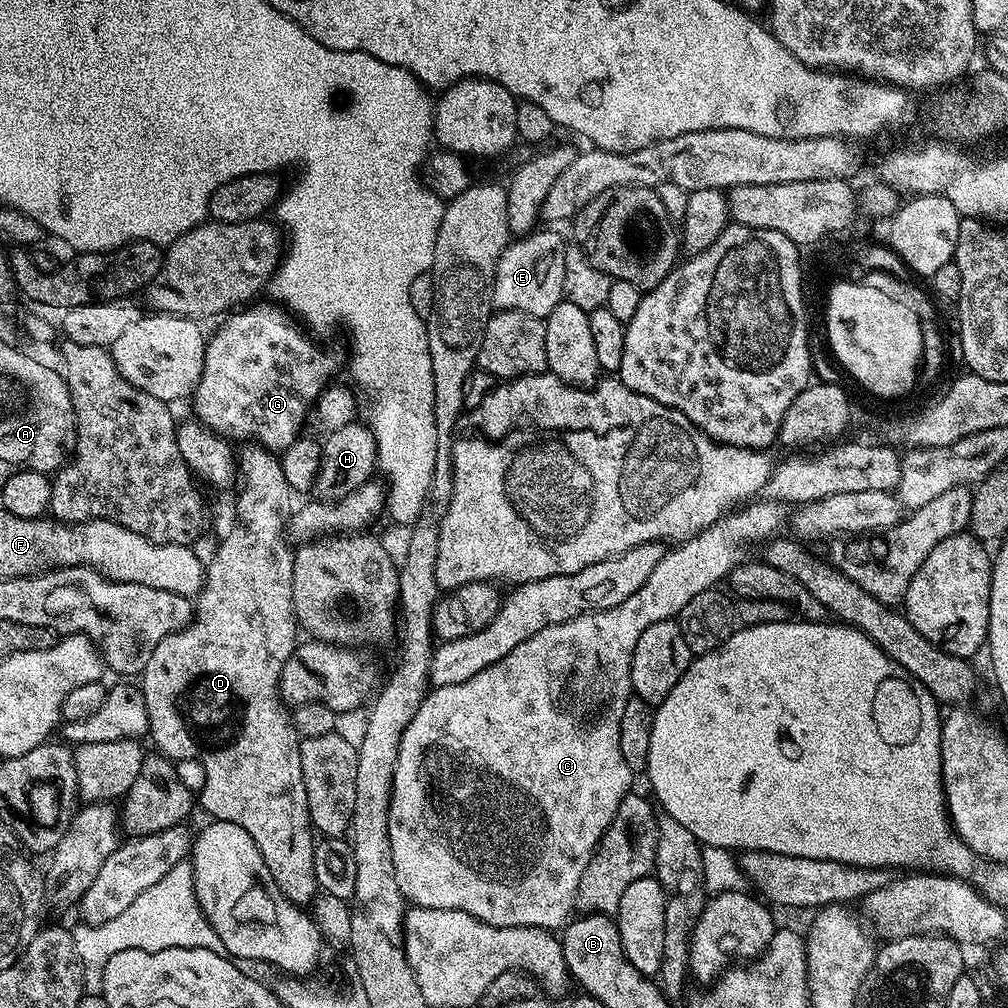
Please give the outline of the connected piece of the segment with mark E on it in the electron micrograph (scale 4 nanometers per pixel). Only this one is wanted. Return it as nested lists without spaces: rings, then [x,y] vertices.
[[[533,231],[513,239],[504,249],[492,283],[492,302],[505,312],[528,312],[531,316],[547,318],[565,299],[564,283],[568,280],[564,240],[556,232]]]

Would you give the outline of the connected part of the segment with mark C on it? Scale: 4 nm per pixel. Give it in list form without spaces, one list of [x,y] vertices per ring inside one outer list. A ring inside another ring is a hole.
[[[767,498],[757,499],[739,510],[729,511],[709,528],[703,528],[697,536],[691,536],[679,546],[673,547],[676,548],[673,552],[665,551],[658,566],[654,566],[654,571],[650,573],[650,578],[646,578],[646,582],[642,582],[642,586],[638,586],[638,590],[630,594],[626,602],[607,608],[604,612],[587,612],[562,624],[546,626],[538,634],[526,638],[526,642],[510,650],[506,658],[474,674],[474,678],[458,682],[458,686],[442,686],[428,692],[418,714],[414,714],[414,718],[402,734],[400,757],[392,775],[392,794],[388,798],[390,854],[398,886],[409,905],[465,912],[475,920],[481,920],[483,924],[495,928],[560,930],[567,925],[576,908],[578,882],[582,878],[582,870],[586,870],[592,852],[598,846],[604,831],[610,826],[622,798],[629,795],[631,788],[628,787],[634,780],[630,766],[626,766],[626,761],[622,758],[622,746],[618,746],[618,722],[622,718],[622,710],[626,710],[626,702],[633,695],[632,659],[634,646],[638,646],[638,638],[642,638],[642,630],[646,630],[646,626],[654,626],[654,622],[679,617],[680,611],[686,606],[686,602],[690,602],[690,598],[694,598],[694,594],[702,594],[708,588],[716,588],[719,580],[720,583],[727,581],[728,576],[745,559],[744,540],[748,544],[760,546],[779,537],[782,532],[780,527],[784,524],[784,512],[785,505]]]

